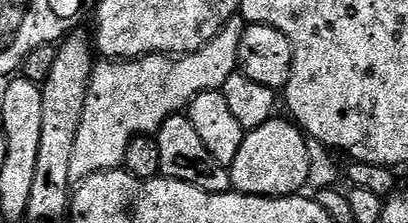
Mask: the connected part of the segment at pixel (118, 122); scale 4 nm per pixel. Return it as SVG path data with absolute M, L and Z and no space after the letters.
M241 17L231 19L216 37L191 55L142 55L139 59L99 62L91 72L82 107L81 127L73 145L71 180L80 181L99 171L119 168L135 136L157 133L166 119L189 108L200 93L221 91L224 81L239 70L240 41L247 26Z

